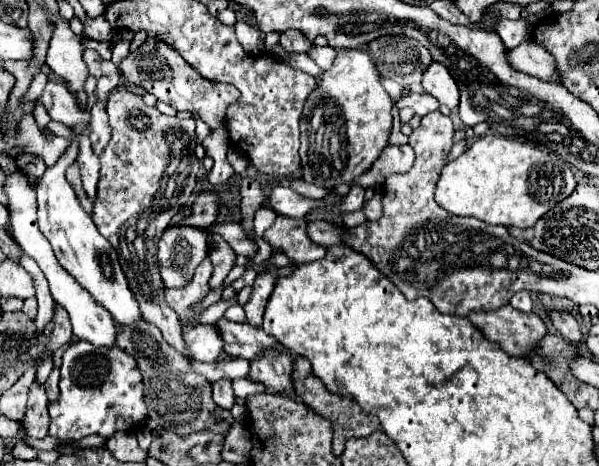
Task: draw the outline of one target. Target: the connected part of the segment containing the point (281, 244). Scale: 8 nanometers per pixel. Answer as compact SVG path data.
M277 216L275 224L265 230L263 240L273 248L273 252L283 252L297 264L319 260L327 252L323 246L309 240L305 218Z

